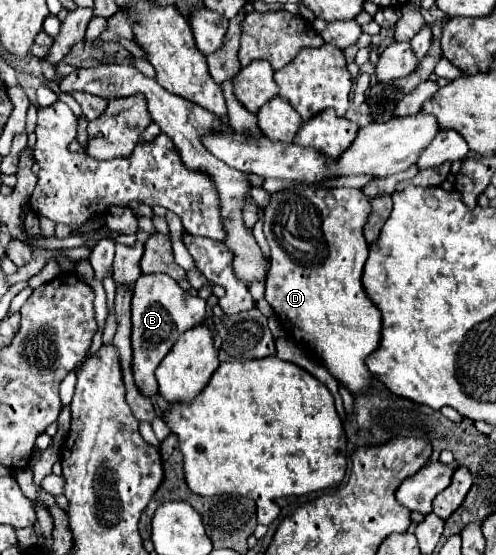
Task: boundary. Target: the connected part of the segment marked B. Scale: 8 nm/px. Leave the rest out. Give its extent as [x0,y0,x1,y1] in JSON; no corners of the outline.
[132,274,206,396]

